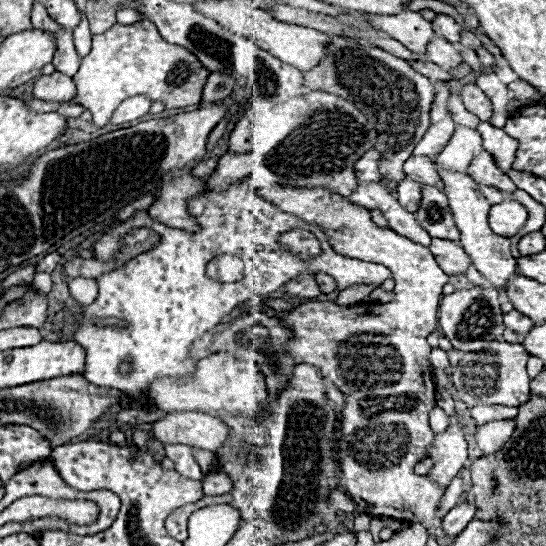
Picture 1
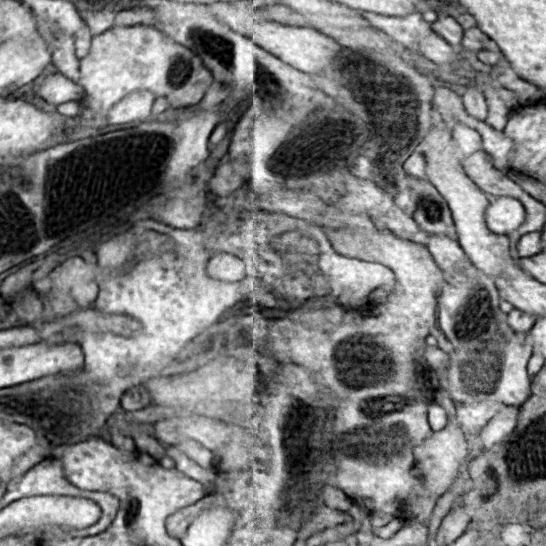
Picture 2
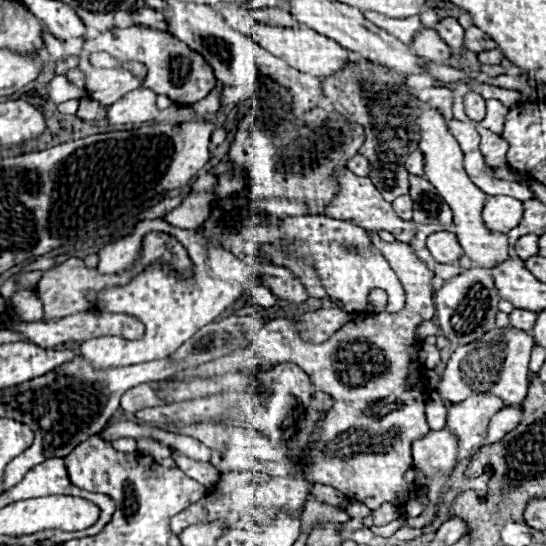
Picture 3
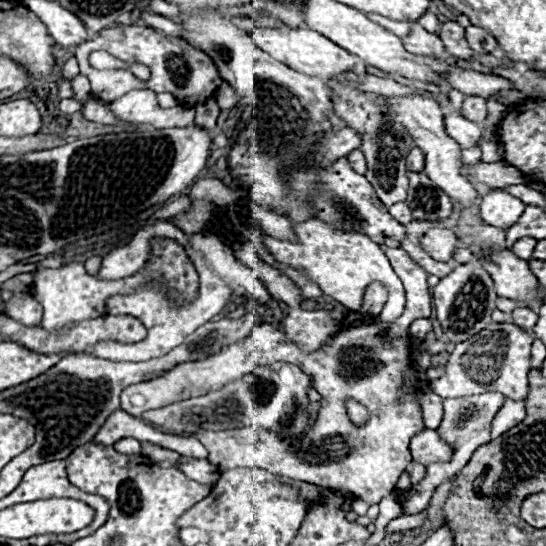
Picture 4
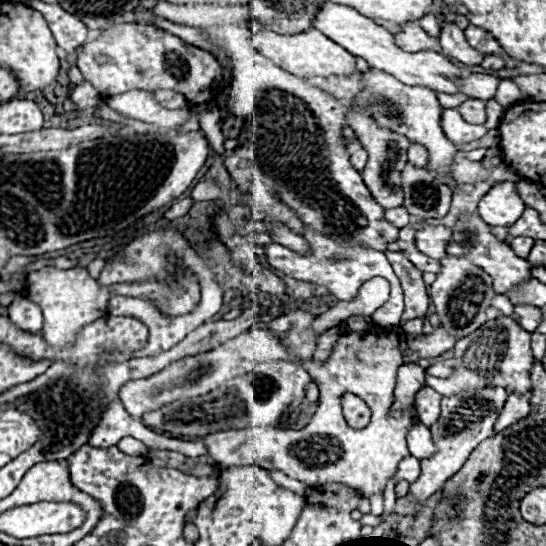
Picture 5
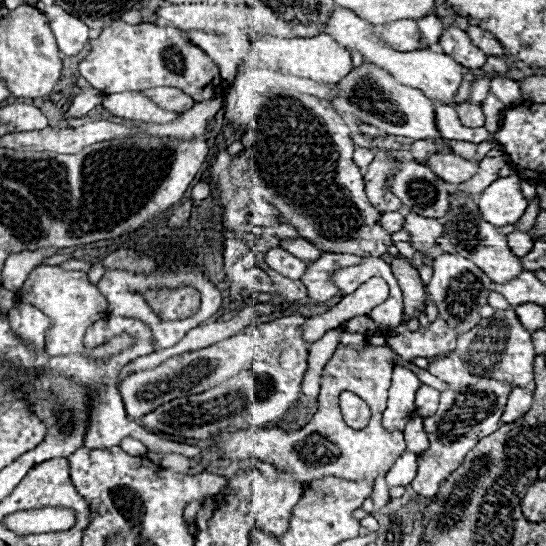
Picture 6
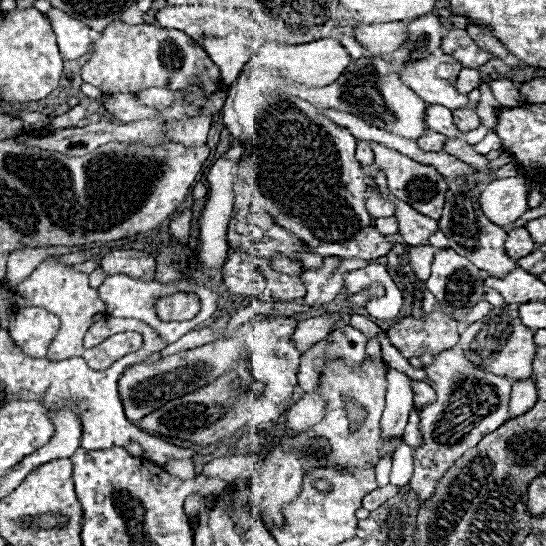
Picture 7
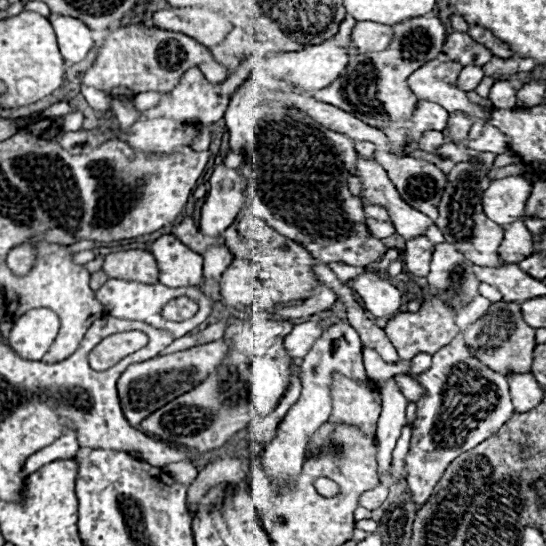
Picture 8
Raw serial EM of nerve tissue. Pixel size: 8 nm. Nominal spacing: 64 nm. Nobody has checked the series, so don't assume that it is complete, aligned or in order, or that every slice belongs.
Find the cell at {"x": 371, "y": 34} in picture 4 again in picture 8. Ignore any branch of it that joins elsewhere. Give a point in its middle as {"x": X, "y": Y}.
{"x": 437, "y": 82}

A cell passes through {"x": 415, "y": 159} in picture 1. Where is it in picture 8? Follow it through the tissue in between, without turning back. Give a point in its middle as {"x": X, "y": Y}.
{"x": 432, "y": 140}

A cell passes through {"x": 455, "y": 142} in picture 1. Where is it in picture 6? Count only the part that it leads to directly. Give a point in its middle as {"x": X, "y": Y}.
{"x": 446, "y": 120}

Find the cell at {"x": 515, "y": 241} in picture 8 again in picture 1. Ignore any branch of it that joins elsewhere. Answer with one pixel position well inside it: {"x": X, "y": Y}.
{"x": 534, "y": 242}

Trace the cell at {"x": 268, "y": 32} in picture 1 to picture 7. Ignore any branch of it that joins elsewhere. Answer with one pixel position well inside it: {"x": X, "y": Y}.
{"x": 314, "y": 65}

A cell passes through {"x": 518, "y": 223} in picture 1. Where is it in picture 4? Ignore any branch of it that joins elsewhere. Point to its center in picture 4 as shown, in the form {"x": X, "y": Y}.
{"x": 499, "y": 208}

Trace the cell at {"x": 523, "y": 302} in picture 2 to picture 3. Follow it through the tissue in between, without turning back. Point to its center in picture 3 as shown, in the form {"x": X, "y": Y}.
{"x": 514, "y": 284}

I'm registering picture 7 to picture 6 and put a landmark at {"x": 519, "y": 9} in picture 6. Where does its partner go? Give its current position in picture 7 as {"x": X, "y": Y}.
{"x": 519, "y": 9}

